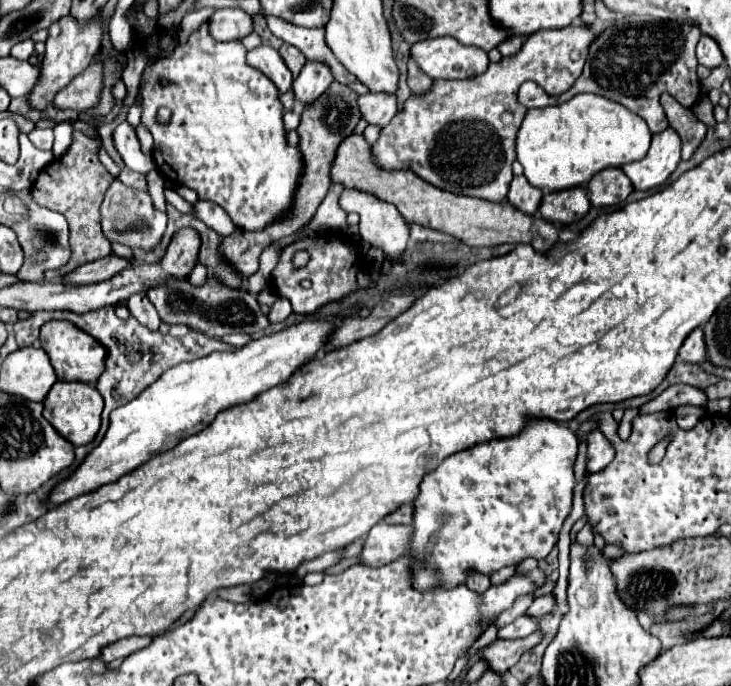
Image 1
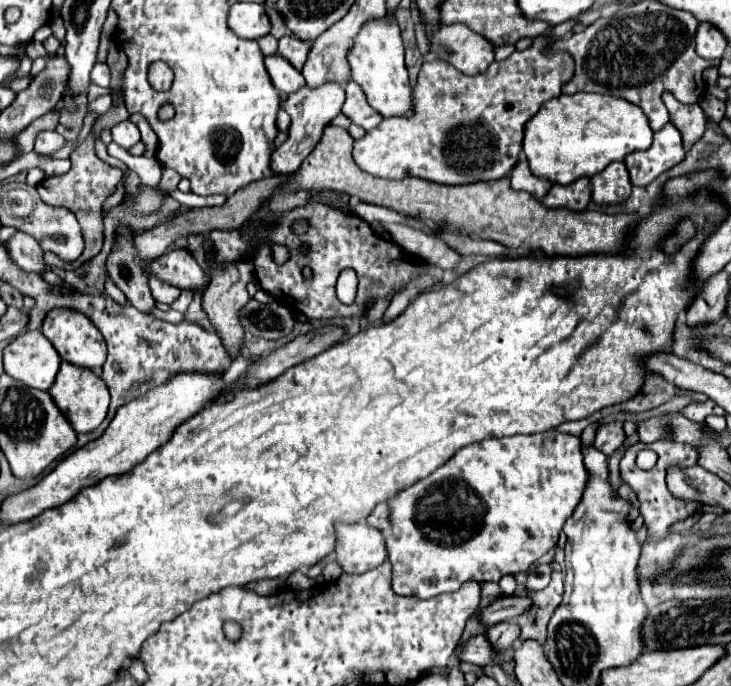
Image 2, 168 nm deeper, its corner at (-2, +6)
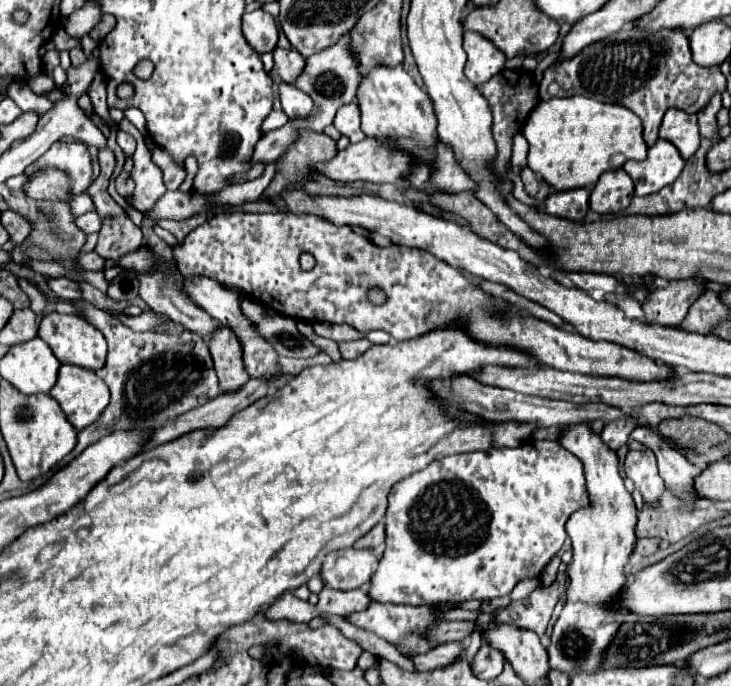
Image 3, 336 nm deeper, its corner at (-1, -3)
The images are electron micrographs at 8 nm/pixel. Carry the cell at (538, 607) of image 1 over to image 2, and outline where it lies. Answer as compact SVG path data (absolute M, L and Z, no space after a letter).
M517 595L515 597L501 597L481 611L481 621L489 627L495 625L495 623L501 623L501 621L513 621L523 611L527 611L531 605L533 605L533 599L525 597L525 595L521 595L521 597L517 597Z

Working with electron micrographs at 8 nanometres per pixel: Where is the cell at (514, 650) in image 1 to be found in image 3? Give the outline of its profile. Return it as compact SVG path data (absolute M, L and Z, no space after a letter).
M446 642L446 644L438 644L434 650L428 650L426 654L418 654L418 658L410 658L410 660L414 662L416 670L434 670L434 668L454 662L462 652L464 652L464 646L460 642Z

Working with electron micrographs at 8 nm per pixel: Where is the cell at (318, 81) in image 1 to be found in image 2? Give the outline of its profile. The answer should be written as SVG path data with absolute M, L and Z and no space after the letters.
M327 81L327 85L311 89L309 85L303 85L303 89L291 93L285 101L285 111L291 115L291 127L289 127L289 139L275 149L271 157L271 169L275 169L281 175L293 173L299 169L303 159L315 149L315 145L321 141L323 129L341 113L345 101L345 91L341 85L335 85L335 81Z

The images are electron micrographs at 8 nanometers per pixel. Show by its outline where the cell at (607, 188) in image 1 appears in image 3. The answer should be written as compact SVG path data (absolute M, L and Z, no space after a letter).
M618 168L618 170L608 170L604 172L592 194L590 194L590 210L598 214L616 214L626 210L634 196L634 182L630 176Z

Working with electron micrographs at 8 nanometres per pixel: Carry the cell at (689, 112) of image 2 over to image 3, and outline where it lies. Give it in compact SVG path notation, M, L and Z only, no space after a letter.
M670 108L664 114L662 126L660 126L660 138L672 142L678 148L680 156L688 160L700 146L696 114L686 114L684 110Z

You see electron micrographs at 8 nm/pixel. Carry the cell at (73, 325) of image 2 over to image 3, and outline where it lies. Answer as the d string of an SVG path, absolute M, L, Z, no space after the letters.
M58 312L46 314L40 322L38 336L52 348L54 356L62 364L76 364L88 370L98 370L106 362L106 338L78 314L58 314Z

